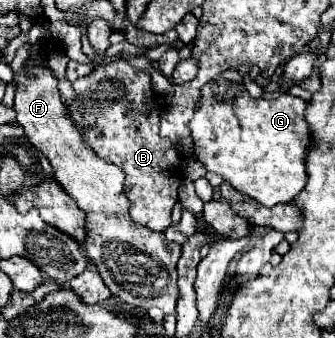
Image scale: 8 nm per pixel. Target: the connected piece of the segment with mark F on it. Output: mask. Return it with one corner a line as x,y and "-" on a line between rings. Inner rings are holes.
32,45
30,59
38,61
40,65
34,67
34,77
26,77
24,71
20,71
20,75
16,77
16,121
24,127
28,141
54,167
54,179
64,187
66,193
76,199
78,207
82,207
82,211
86,213
88,239
84,241
84,253
96,263
106,287
112,291
114,297
120,299
120,303
142,311
158,307
164,313
176,313
176,301
180,297
176,285
176,263
182,255
182,247
178,243
166,241
164,233
156,233
132,221
128,213
128,199
122,191
122,169
108,161
102,161
94,155
92,149
84,145
84,135
68,117
66,105
62,103
56,89
56,79
52,77
52,71
44,65
46,57
40,45
-
112,241
128,245
132,249
112,249

